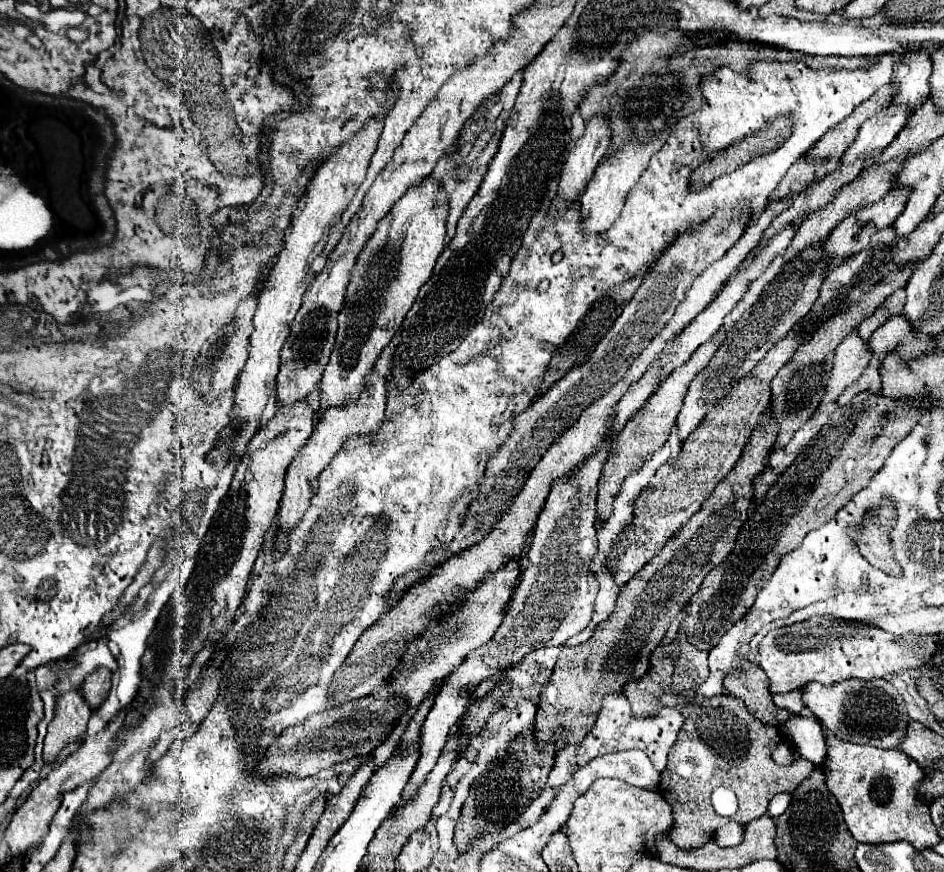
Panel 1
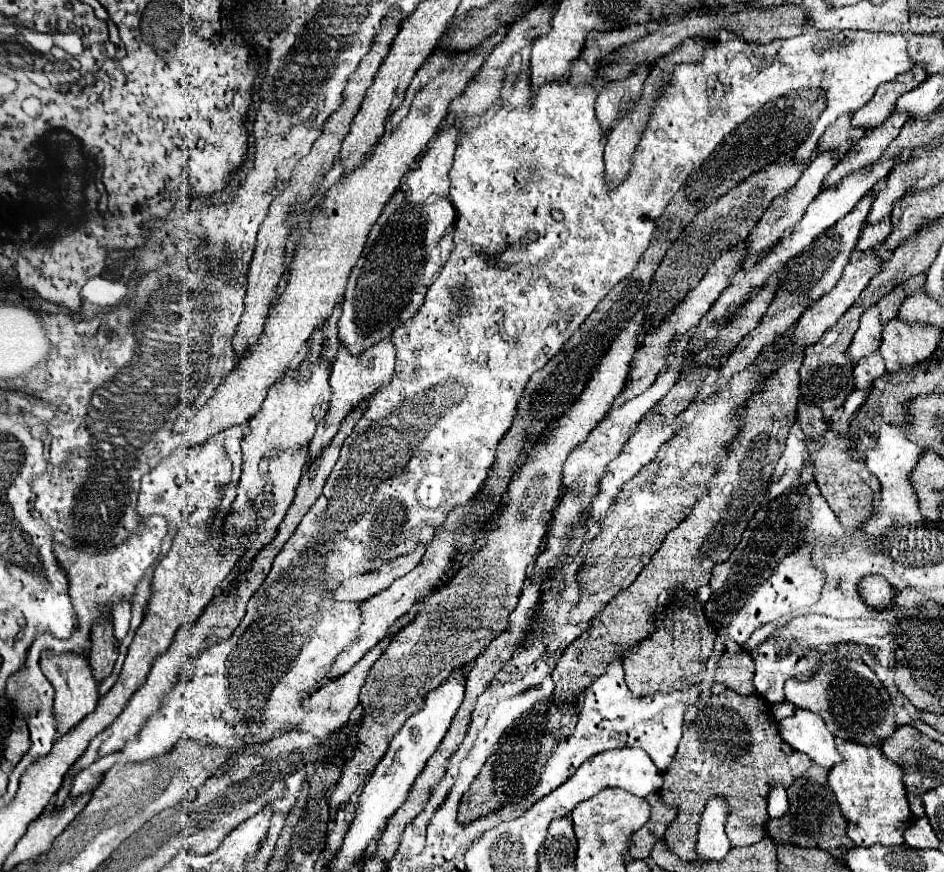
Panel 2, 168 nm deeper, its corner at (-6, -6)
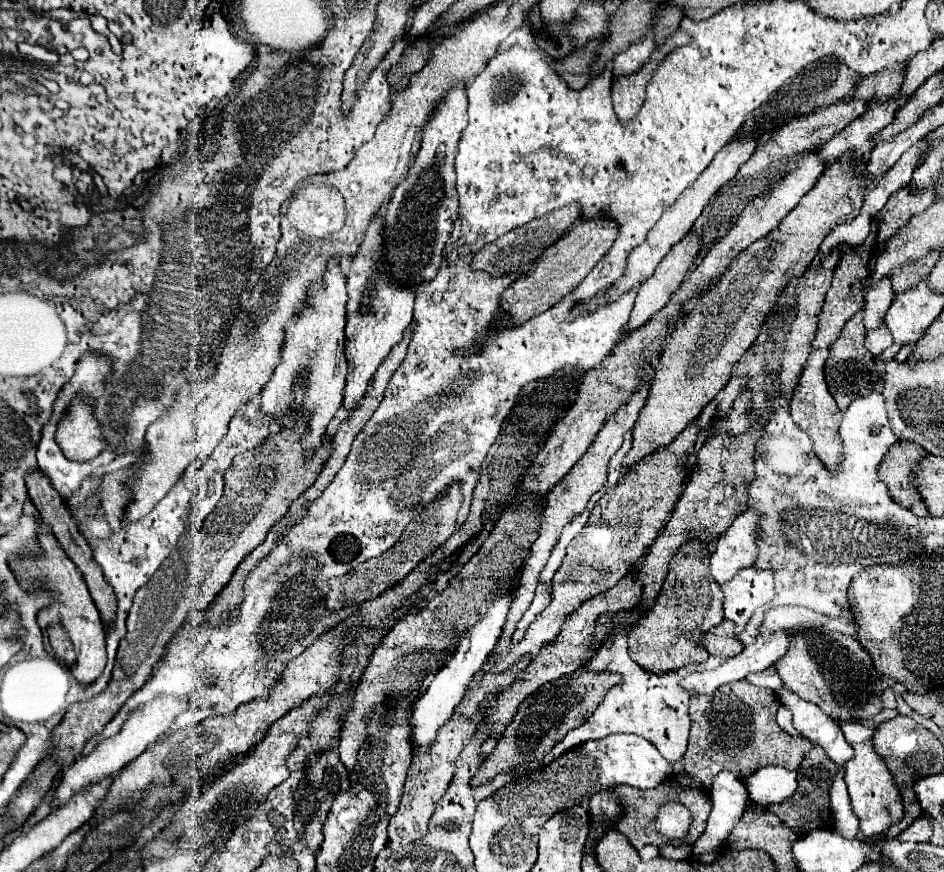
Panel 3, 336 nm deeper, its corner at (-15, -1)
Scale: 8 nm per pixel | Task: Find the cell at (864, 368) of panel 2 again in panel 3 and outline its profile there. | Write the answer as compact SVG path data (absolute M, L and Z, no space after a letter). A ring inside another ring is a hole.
M882 325L882 327L876 329L876 331L868 331L868 333L866 333L866 349L868 349L870 353L874 353L874 357L878 357L878 355L880 355L884 349L888 349L892 343L894 343L894 341L892 341L892 335L890 335L890 331L888 331L886 325Z

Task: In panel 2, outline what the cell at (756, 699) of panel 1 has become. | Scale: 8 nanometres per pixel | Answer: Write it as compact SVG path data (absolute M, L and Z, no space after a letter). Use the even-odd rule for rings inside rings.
M727 638L725 652L717 662L715 680L739 692L741 696L749 696L749 694L755 694L755 686L751 684L753 672L755 672L755 666L749 652L745 652L735 640Z

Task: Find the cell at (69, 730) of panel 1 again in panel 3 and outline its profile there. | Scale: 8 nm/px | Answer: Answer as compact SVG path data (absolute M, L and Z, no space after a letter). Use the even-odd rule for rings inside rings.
M40 523L38 539L40 539L40 545L44 549L44 557L42 559L22 559L22 561L14 561L10 565L12 565L12 569L14 569L14 573L16 573L18 581L20 581L20 585L24 585L24 587L30 589L34 583L46 581L46 587L52 587L52 589L56 589L60 593L58 595L58 599L60 599L58 605L46 607L46 609L42 609L38 613L38 625L40 625L40 629L44 633L44 649L50 655L54 655L52 645L50 645L50 639L48 639L48 627L52 623L60 623L66 629L66 633L68 633L68 637L70 637L70 641L74 645L74 651L76 651L76 665L72 665L70 671L72 671L72 675L76 677L76 681L80 685L88 687L88 685L92 685L102 675L102 671L106 667L106 649L104 649L106 629L104 629L104 625L100 621L100 615L98 615L96 605L92 603L92 597L88 593L88 587L82 581L80 571L66 557L64 549L56 541L56 537L52 535L52 531L50 531L48 525Z

